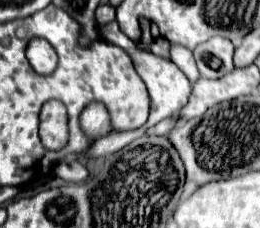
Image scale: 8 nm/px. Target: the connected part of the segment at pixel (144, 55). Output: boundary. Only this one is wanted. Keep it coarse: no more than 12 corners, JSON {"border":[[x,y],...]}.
{"border":[[117,21],[101,36],[133,58],[151,96],[149,126],[177,114],[191,82],[169,60],[135,48]]}

